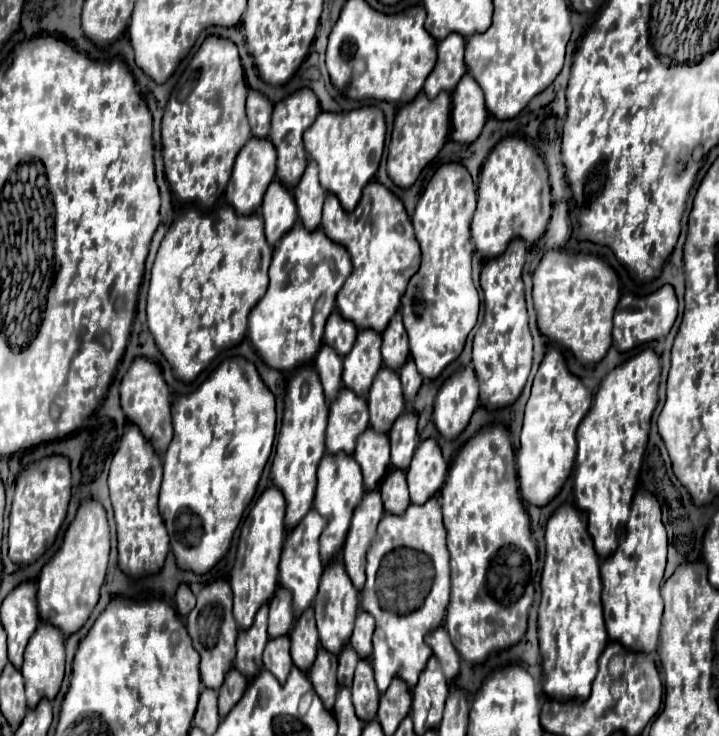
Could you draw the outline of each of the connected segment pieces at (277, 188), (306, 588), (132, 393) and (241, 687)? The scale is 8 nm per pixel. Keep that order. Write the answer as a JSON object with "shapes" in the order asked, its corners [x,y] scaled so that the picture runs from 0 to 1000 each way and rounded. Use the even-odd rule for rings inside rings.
{"shapes":[[[[385,242],[369,261],[363,293],[369,299],[369,321],[377,334],[382,334],[385,326],[413,302],[410,269],[402,255],[391,255],[391,250],[385,250]]],[[[433,690],[424,698],[424,704],[410,717],[402,720],[394,739],[394,753],[391,753],[391,766],[388,766],[388,791],[394,799],[399,799],[408,807],[410,837],[416,837],[424,826],[430,826],[441,807],[444,785],[449,777],[449,766],[444,755],[444,728],[449,717],[452,717],[452,707],[446,707],[446,701],[441,701],[441,693]]],[[[191,484],[179,497],[177,508],[168,516],[168,554],[179,573],[191,576],[202,595],[207,595],[221,617],[229,614],[235,598],[241,595],[241,576],[238,576],[238,533],[227,516],[224,500],[202,484]]],[[[324,905],[310,924],[310,932],[305,935],[305,973],[316,973],[316,967],[330,957],[330,951],[338,946],[344,935],[344,921]]]]}

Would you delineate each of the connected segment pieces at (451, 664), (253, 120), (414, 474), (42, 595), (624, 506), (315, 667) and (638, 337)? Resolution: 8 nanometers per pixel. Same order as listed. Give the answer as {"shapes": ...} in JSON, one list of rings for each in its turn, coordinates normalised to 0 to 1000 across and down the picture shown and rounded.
{"shapes":[[[[611,851],[602,859],[597,859],[591,872],[599,878],[605,894],[611,897],[611,902],[622,918],[622,924],[630,924],[638,916],[638,891],[636,891],[636,883],[630,880],[619,853]]],[[[346,122],[346,130],[344,130],[344,160],[346,160],[346,168],[349,168],[352,185],[369,188],[374,182],[377,152],[380,152],[377,136],[369,133],[369,128],[363,128],[357,122]]],[[[605,595],[586,598],[574,625],[566,636],[566,658],[574,685],[591,685],[599,674],[605,674],[619,652],[622,628],[613,617],[613,609]]],[[[118,679],[110,688],[102,709],[96,712],[82,747],[60,769],[51,785],[51,818],[54,837],[68,842],[68,848],[85,853],[85,859],[107,859],[138,815],[138,799],[146,788],[152,764],[152,709],[143,685],[135,679]]],[[[897,473],[866,495],[855,497],[836,519],[825,552],[803,582],[803,622],[800,622],[800,685],[816,698],[819,726],[828,736],[828,747],[836,758],[844,758],[869,731],[869,707],[875,701],[878,679],[886,663],[889,630],[903,592],[903,573],[914,552],[914,527],[919,511],[919,489],[908,473]]],[[[444,880],[438,899],[430,908],[430,924],[441,940],[441,946],[449,951],[452,962],[460,965],[469,943],[469,891],[463,886],[455,886],[452,880]]],[[[933,386],[919,389],[917,394],[900,399],[900,402],[883,402],[883,399],[866,399],[858,418],[855,418],[855,435],[853,435],[853,462],[855,470],[869,478],[878,476],[894,465],[914,462],[925,457],[942,432],[942,402]]]]}

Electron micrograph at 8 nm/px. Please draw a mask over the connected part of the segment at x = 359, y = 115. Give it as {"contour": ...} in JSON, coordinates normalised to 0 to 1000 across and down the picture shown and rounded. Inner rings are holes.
{"contour":[[[502,144],[488,152],[444,152],[441,163],[421,185],[424,204],[444,223],[444,245],[455,261],[463,261],[474,280],[488,288],[505,261],[505,253],[522,242],[535,196],[535,158],[524,144]]]}

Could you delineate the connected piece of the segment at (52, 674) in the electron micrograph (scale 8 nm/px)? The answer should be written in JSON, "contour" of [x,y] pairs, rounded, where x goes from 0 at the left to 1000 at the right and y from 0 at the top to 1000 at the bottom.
{"contour":[[[54,848],[35,880],[35,899],[29,905],[29,916],[35,921],[38,959],[40,962],[51,959],[51,954],[63,946],[68,951],[74,951],[76,943],[82,940],[88,913],[90,913],[90,864],[85,864],[85,859],[79,859],[79,853],[68,853],[68,848]]]}

